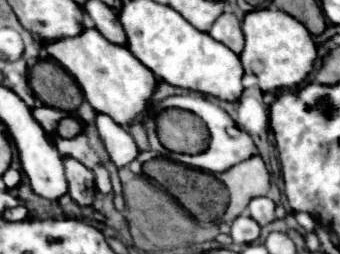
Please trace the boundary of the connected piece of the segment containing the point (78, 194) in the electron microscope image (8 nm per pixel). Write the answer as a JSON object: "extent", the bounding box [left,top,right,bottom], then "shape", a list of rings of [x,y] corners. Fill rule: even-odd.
{"extent":[64,157,96,205],"shape":[[[64,157],[64,169],[66,169],[70,197],[78,205],[92,205],[94,193],[96,193],[92,171],[72,157]]]}

